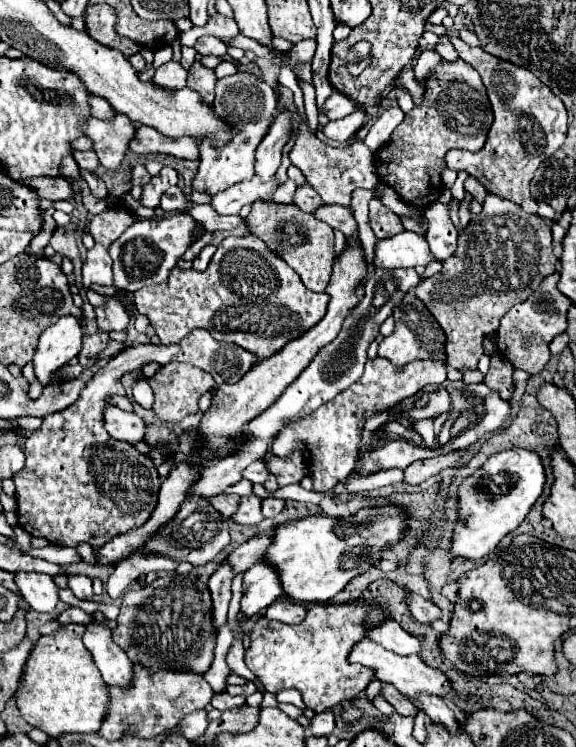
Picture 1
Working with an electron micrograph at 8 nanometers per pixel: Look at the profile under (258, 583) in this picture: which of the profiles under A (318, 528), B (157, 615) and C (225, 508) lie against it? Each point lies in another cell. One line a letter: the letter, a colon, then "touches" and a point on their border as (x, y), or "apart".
A: touches (277, 574)
B: apart
C: apart

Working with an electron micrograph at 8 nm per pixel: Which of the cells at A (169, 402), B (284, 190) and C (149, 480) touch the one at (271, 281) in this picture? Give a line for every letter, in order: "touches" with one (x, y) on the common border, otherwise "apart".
A: apart
B: apart
C: touches (214, 339)

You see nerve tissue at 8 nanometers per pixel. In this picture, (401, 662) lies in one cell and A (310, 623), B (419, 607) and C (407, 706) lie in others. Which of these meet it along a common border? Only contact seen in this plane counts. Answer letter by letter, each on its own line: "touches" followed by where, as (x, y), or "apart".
A: touches (356, 662)
B: apart
C: touches (397, 689)

